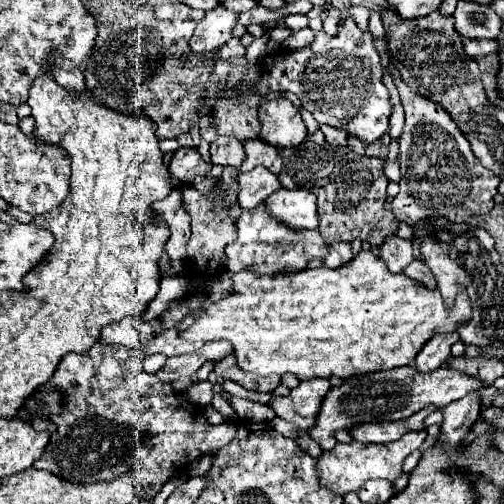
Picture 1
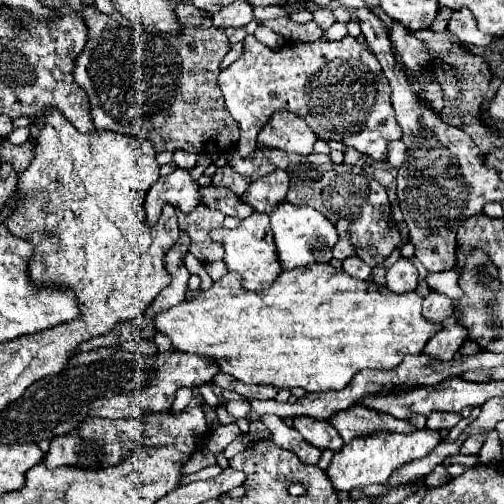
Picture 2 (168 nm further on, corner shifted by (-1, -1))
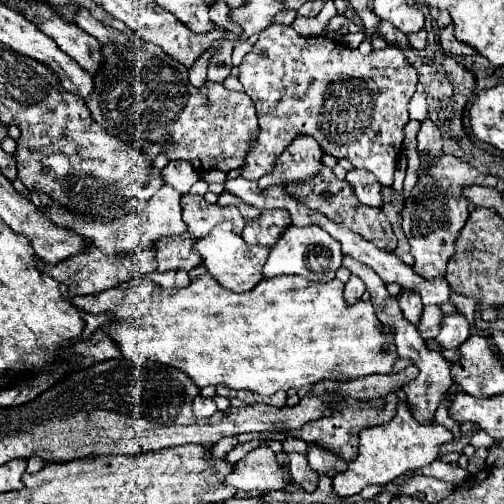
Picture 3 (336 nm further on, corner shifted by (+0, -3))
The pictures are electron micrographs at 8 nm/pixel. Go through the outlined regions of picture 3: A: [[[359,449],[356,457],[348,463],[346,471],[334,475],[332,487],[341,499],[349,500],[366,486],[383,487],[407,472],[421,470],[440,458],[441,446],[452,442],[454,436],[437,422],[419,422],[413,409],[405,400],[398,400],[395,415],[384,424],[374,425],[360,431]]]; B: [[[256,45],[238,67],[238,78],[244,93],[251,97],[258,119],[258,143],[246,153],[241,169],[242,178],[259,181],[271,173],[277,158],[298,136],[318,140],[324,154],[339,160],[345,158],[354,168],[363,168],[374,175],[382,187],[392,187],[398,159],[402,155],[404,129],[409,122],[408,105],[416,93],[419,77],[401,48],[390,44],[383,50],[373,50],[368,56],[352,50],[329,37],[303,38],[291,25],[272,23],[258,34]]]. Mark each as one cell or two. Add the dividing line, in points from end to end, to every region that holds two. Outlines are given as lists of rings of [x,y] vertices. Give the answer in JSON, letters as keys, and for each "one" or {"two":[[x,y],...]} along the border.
{"A":"one","B":"one"}

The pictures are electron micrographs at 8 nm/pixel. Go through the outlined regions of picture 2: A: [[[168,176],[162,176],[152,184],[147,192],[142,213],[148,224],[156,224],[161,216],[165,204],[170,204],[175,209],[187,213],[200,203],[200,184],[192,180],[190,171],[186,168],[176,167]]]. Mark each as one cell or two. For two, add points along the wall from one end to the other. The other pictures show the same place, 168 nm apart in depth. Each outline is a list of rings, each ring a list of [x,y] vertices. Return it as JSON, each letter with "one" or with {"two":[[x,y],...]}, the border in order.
{"A":"one"}

